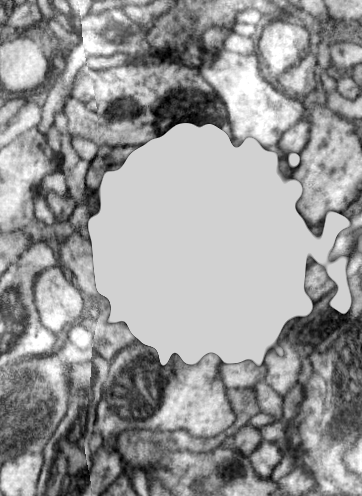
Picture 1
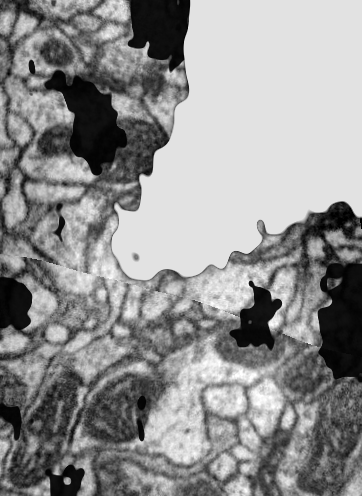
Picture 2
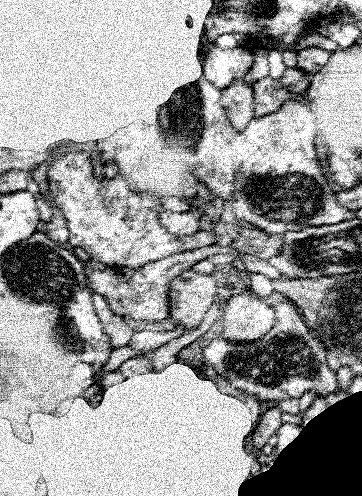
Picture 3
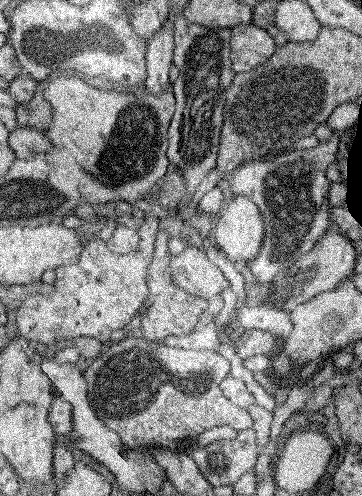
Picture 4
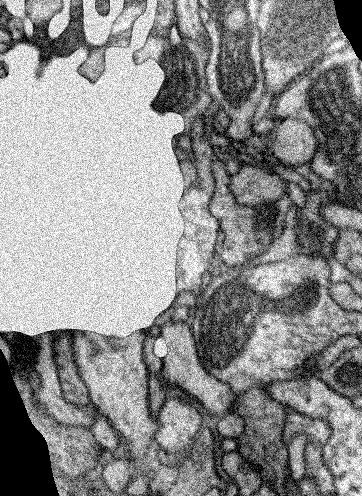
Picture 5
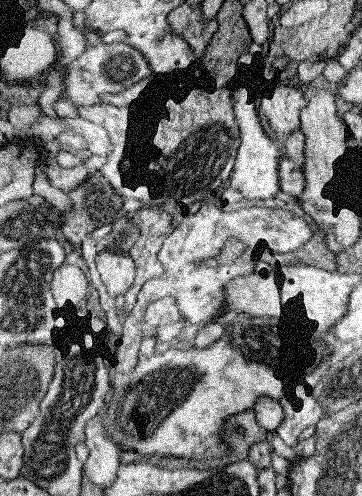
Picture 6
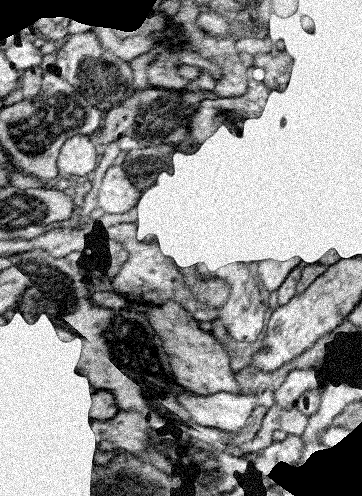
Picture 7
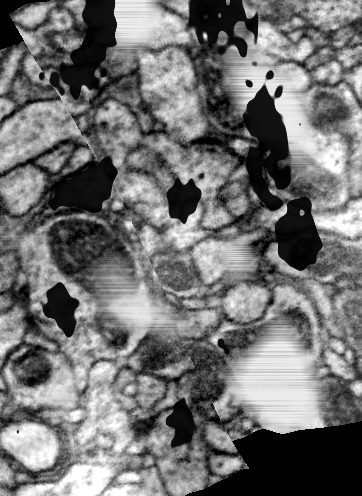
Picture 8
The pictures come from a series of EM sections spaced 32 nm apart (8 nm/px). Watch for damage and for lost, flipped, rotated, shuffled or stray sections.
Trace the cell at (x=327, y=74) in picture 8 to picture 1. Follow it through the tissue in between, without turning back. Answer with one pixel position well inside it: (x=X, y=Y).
(x=249, y=438)

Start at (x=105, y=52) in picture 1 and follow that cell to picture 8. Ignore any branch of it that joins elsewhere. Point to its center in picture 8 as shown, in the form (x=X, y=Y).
(x=37, y=379)

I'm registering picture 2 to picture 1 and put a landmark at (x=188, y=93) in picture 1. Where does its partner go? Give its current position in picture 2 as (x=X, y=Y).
(x=128, y=123)

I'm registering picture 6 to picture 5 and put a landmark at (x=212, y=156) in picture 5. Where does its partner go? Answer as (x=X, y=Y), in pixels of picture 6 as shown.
(x=128, y=317)

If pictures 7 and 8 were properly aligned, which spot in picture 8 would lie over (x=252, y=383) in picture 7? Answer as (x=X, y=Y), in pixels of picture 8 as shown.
(x=121, y=55)

